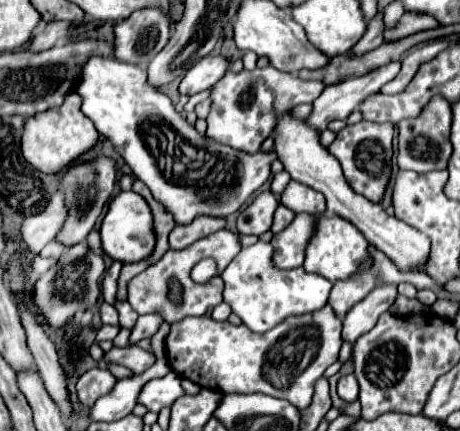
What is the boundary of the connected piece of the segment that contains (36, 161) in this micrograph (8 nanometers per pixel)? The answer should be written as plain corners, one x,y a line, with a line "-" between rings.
76,92
68,94
60,108
36,114
26,120
22,132
22,156
28,164
44,174
60,174
64,168
70,168
82,154
92,150
98,142
98,130
94,128
92,120
84,116
80,110
82,100

